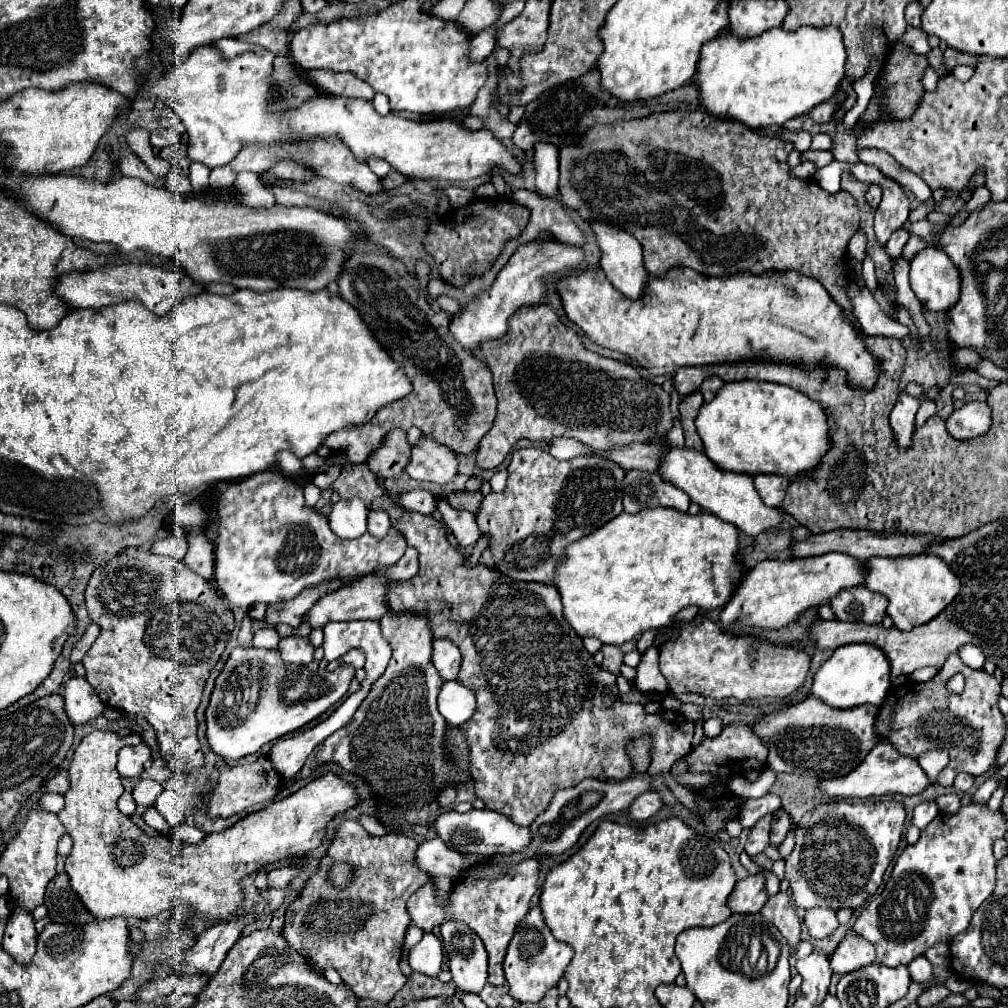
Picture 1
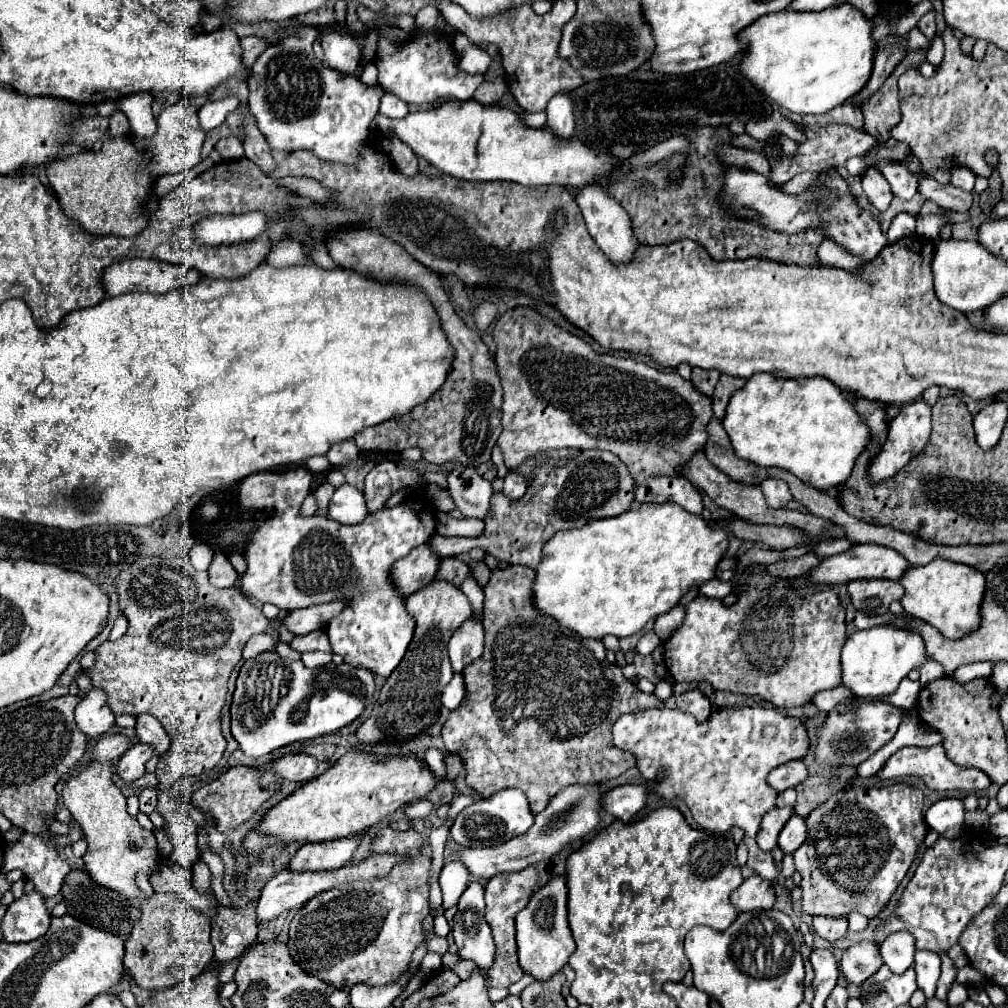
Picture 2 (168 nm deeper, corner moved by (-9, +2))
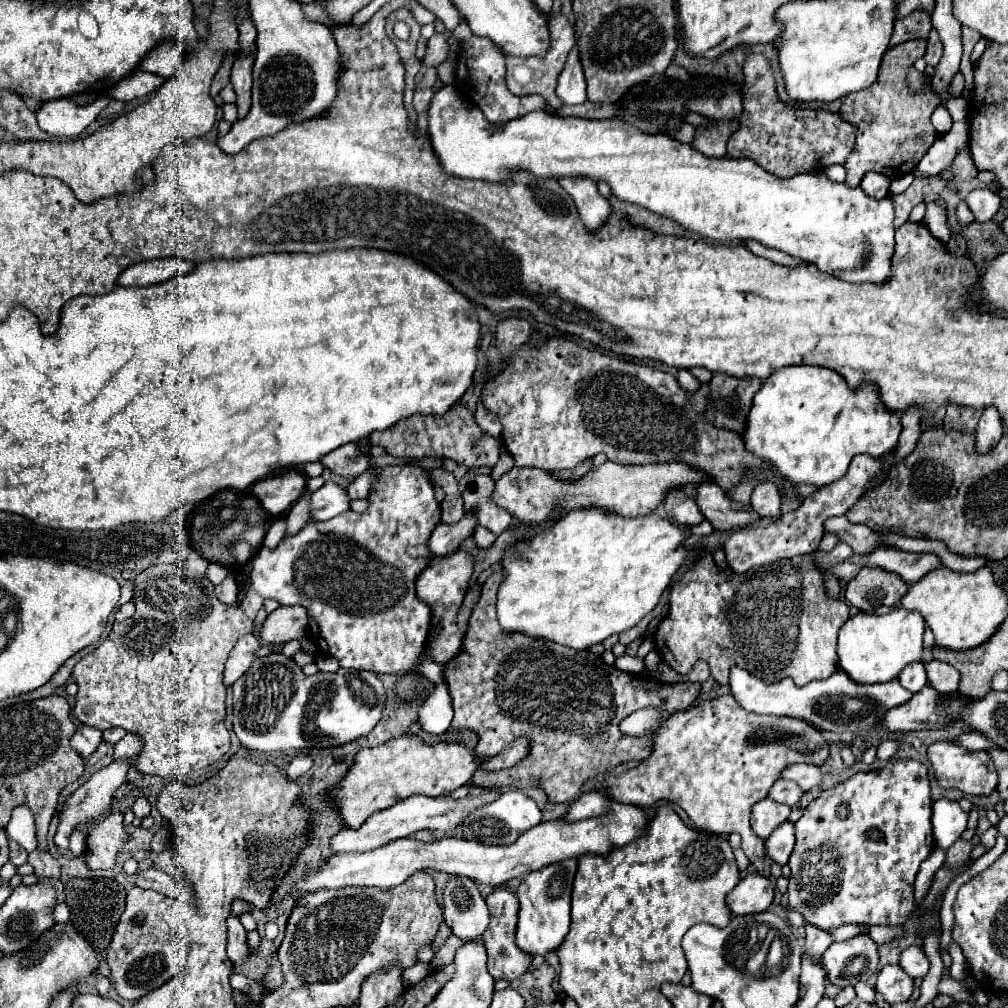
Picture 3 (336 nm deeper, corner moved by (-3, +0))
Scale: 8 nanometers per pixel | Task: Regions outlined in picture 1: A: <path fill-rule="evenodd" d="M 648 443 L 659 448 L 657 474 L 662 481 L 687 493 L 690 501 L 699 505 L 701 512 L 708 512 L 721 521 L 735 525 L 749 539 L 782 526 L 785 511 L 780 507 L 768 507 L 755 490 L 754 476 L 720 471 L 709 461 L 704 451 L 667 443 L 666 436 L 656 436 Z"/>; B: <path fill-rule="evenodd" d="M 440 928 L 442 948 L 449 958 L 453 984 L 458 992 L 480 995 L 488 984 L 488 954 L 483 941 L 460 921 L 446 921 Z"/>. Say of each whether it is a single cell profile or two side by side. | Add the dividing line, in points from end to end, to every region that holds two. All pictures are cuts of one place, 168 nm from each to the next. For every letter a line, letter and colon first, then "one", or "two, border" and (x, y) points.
A: one
B: one

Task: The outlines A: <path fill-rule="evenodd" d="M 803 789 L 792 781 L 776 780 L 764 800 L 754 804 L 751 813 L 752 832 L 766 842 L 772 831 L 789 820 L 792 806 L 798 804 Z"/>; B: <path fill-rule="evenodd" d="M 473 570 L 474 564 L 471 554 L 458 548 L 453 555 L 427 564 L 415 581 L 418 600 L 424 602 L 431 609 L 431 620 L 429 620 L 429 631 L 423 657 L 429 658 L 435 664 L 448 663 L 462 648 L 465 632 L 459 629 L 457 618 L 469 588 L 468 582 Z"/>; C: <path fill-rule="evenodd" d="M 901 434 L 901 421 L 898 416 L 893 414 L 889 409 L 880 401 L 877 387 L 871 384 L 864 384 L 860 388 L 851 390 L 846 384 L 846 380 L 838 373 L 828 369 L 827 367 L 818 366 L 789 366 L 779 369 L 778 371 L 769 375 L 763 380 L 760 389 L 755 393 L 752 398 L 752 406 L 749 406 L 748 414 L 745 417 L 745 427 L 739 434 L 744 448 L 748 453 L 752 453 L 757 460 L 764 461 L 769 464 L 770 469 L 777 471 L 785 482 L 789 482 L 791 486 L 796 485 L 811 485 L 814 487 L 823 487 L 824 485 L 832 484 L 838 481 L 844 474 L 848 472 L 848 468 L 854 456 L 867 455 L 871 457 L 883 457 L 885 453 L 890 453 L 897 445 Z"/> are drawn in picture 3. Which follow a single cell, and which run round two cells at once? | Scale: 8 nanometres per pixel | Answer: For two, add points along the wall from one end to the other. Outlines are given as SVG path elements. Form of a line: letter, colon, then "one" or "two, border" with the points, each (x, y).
A: two, border (767, 797), (777, 803), (787, 804), (790, 808)
B: one
C: one

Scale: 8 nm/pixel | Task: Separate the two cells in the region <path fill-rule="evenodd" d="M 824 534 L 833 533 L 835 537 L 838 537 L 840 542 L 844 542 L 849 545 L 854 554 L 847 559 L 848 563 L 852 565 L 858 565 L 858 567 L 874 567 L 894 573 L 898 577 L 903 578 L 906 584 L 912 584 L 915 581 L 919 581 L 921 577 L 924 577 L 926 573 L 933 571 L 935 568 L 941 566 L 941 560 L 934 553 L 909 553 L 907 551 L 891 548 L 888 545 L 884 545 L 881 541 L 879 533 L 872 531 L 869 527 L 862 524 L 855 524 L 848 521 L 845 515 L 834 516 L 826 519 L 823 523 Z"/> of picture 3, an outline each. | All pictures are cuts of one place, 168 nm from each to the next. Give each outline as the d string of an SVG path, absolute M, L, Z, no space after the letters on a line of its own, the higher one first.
M845 515L826 519L823 529L824 534L833 533L840 542L849 545L854 550L854 554L872 553L872 551L884 547L879 533L865 525L848 521Z
M884 545L872 553L852 554L848 563L858 567L874 567L894 573L906 584L919 581L926 573L941 566L941 560L934 553L909 553Z

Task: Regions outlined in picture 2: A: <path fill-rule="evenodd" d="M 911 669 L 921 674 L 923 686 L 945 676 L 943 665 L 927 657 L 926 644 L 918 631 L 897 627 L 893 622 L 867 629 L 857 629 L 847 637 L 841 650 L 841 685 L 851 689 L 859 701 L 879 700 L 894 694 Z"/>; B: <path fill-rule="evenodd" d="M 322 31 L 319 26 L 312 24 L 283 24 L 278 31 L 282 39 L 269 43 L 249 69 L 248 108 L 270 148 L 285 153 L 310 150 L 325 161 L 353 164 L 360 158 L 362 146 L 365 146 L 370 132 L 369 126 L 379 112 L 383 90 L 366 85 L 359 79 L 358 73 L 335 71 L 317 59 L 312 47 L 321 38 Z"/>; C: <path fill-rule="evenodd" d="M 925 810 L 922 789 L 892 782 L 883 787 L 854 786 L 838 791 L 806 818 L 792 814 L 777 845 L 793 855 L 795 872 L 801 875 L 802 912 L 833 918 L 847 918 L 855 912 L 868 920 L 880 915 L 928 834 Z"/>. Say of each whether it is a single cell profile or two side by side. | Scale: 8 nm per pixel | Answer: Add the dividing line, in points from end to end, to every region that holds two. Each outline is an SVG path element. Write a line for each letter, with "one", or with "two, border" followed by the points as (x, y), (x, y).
A: one
B: one
C: two, border (805, 818), (806, 836), (793, 854)

